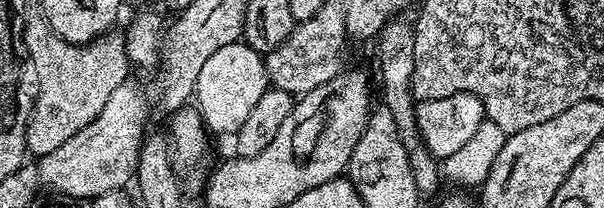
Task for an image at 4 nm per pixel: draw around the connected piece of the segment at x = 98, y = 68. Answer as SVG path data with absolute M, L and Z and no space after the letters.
M36 17L33 23L28 23L24 27L24 47L28 50L28 55L32 58L32 71L36 74L36 108L32 111L32 116L27 116L24 128L24 145L27 154L32 157L39 157L58 149L78 129L86 129L98 113L106 106L106 101L110 101L110 93L118 89L130 78L130 64L128 61L128 49L126 39L123 34L105 33L93 39L91 43L68 43L62 37L58 37L48 28L43 18Z

